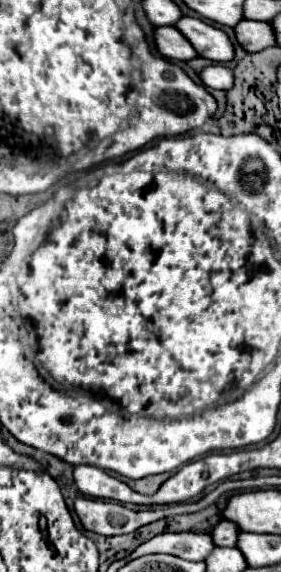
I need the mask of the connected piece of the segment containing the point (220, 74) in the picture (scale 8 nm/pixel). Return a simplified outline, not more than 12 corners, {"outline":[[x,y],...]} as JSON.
{"outline":[[223,65],[199,71],[201,85],[231,89],[233,71]]}

